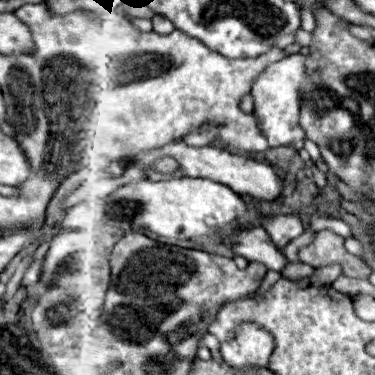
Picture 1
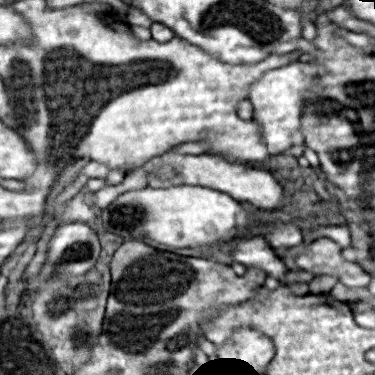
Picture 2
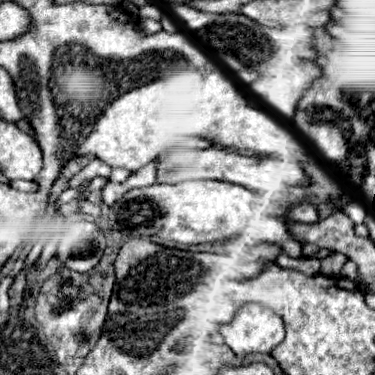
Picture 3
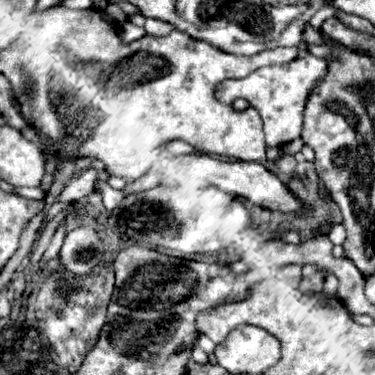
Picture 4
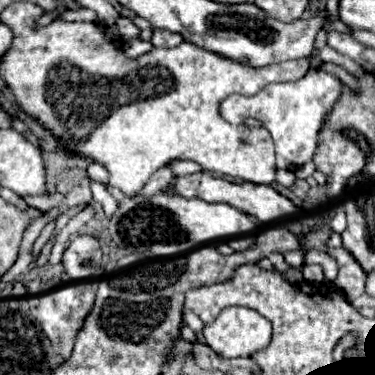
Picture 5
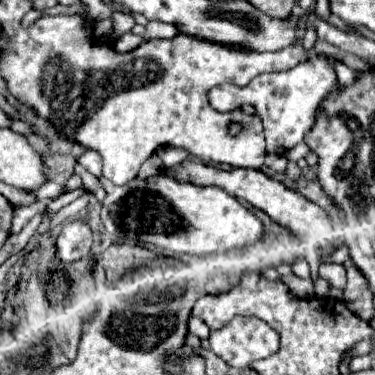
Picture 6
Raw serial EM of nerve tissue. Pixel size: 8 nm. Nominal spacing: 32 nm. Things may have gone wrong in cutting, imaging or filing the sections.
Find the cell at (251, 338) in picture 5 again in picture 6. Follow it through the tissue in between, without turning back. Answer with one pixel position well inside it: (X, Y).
(244, 341)

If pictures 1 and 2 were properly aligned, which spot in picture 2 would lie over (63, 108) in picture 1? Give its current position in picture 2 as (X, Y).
(64, 100)

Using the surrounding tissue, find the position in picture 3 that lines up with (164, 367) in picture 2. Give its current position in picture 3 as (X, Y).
(169, 369)

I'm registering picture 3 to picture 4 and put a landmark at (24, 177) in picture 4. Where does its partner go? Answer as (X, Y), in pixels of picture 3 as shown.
(24, 172)

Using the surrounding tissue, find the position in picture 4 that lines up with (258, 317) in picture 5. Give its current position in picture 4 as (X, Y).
(267, 334)

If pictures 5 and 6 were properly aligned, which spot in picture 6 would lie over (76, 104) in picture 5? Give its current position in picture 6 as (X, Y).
(69, 98)

